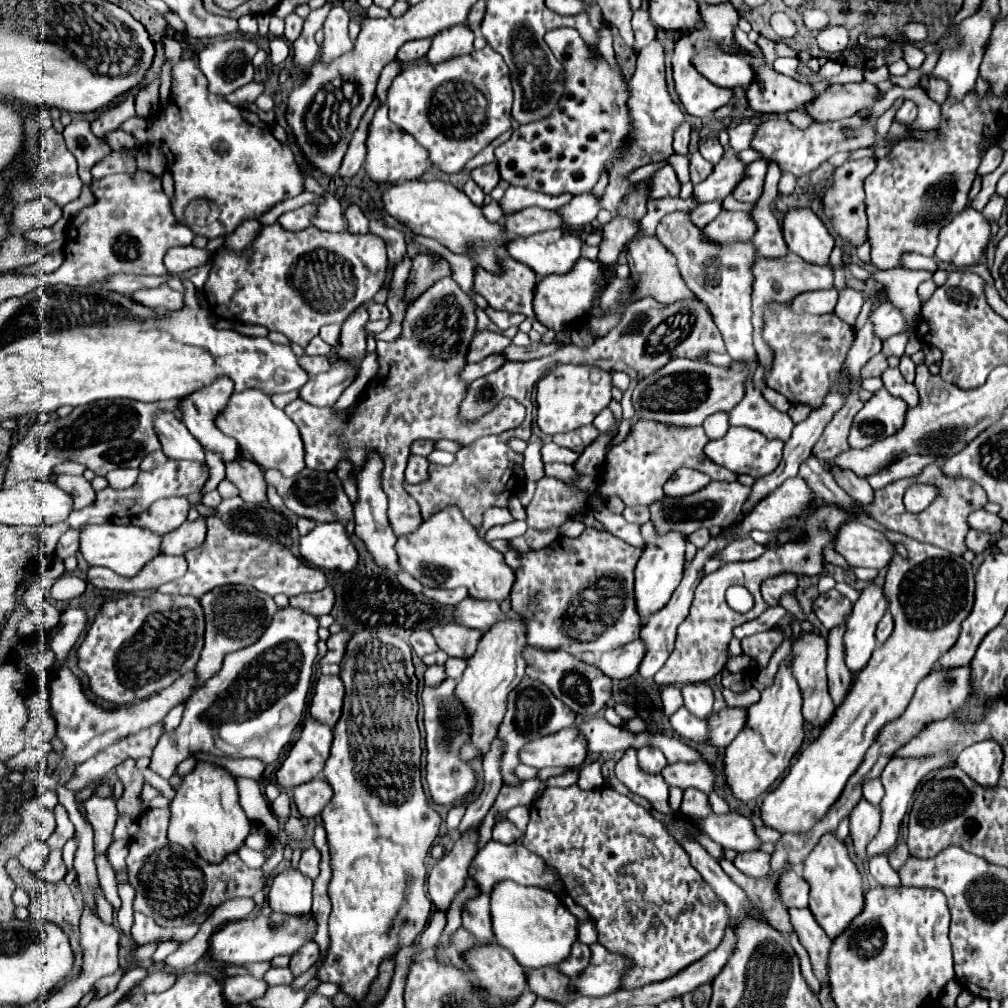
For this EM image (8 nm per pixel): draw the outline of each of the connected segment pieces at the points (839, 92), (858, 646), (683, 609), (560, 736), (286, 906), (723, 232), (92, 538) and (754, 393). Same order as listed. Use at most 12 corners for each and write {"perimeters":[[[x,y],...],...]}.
{"perimeters":[[[870,82],[832,84],[806,106],[818,120],[842,120],[870,108]],[[870,582],[846,622],[848,668],[862,670],[888,598]],[[712,538],[696,552],[680,586],[642,626],[646,644],[642,678],[664,666],[674,650],[676,628],[686,620],[702,564],[728,540]],[[574,726],[532,740],[520,762],[580,768],[586,740]],[[298,870],[270,884],[274,912],[306,916],[312,880]],[[722,210],[704,230],[716,244],[750,240],[756,226],[748,212]],[[88,524],[90,566],[134,576],[160,554],[160,536],[138,526]],[[746,384],[744,400],[730,412],[732,426],[788,440],[794,422]]]}

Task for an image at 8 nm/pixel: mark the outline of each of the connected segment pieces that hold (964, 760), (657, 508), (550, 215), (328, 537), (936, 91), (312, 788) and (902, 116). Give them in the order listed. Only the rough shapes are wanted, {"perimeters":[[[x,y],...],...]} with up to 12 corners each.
{"perimeters":[[[984,740],[964,748],[956,764],[978,784],[994,786],[1004,754]],[[710,482],[650,508],[656,532],[692,534],[738,520],[750,488]],[[538,206],[504,216],[512,236],[562,228],[554,210]],[[344,524],[300,536],[300,558],[320,570],[350,572],[358,552]],[[932,80],[928,96],[938,104],[946,100],[948,86],[944,80]],[[326,780],[292,790],[300,816],[314,818],[332,798]],[[904,100],[894,120],[910,126],[918,114],[912,100]]]}

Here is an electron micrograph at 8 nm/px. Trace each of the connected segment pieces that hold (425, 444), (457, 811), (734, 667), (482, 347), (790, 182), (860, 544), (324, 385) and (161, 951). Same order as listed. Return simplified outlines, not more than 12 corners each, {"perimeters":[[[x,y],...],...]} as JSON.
{"perimeters":[[[414,440],[410,452],[428,456],[434,450],[432,440]],[[465,804],[452,807],[447,814],[446,827],[458,829],[465,813]],[[748,654],[730,658],[726,668],[730,672],[750,670],[752,658]],[[476,332],[468,348],[468,364],[480,362],[510,346],[496,332]],[[782,173],[778,184],[779,192],[791,195],[796,186],[795,177]],[[848,522],[832,548],[856,568],[884,568],[902,544]],[[342,360],[310,378],[298,392],[312,406],[332,406],[352,384]],[[170,941],[160,943],[151,957],[154,963],[165,961],[180,946]]]}

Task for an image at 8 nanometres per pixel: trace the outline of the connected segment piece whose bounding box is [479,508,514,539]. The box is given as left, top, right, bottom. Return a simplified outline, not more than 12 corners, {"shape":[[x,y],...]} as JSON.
{"shape":[[492,508],[483,516],[479,536],[484,539],[488,528],[508,524],[514,518],[508,510]]}

